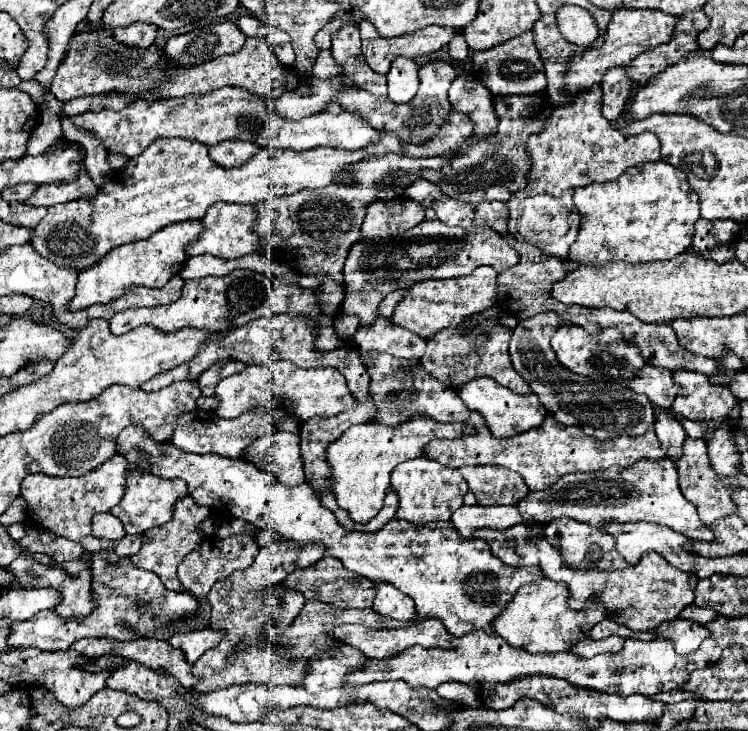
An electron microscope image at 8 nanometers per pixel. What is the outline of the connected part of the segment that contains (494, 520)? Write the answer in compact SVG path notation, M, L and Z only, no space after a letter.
M461 506L451 518L455 530L463 538L473 538L475 530L491 528L491 530L507 530L515 524L531 524L519 516L517 506Z

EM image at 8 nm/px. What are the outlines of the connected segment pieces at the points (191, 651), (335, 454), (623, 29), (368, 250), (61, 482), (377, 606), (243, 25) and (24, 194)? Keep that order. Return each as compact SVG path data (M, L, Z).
M193 630L193 632L179 632L179 634L173 634L167 642L173 646L173 648L179 648L183 654L185 654L185 660L189 664L195 664L195 660L207 652L209 648L213 648L215 644L219 644L219 640L223 638L223 632L217 632L217 630Z
M415 416L399 426L383 426L383 424L363 424L351 426L339 440L329 444L327 460L331 464L333 486L331 490L337 496L337 502L353 522L365 524L377 516L379 508L383 508L385 492L389 490L389 478L397 464L423 456L423 448L433 438L459 438L463 434L471 434L475 428L471 424L445 424L435 422L429 416Z
M619 8L619 12L613 12L613 18L603 34L603 44L599 48L591 48L591 50L585 50L581 54L575 54L571 58L571 64L569 64L569 70L565 74L565 82L563 82L565 92L569 92L569 94L583 92L583 90L591 88L595 82L601 82L603 74L609 68L627 66L633 58L637 58L645 50L655 48L659 44L667 44L671 40L671 32L675 28L675 22L677 22L675 16L663 14L657 10Z
M423 220L411 230L411 240L401 236L393 242L357 242L349 250L343 268L347 282L347 300L343 300L343 312L357 314L361 318L361 326L369 326L377 318L379 302L393 290L407 288L409 284L429 278L461 278L471 274L477 266L493 266L497 272L501 272L517 262L519 254L515 248L511 248L505 238L491 228L451 228L441 220Z
M123 456L109 458L103 466L79 476L79 478L55 478L45 474L31 474L23 480L21 496L29 502L29 516L67 540L79 540L93 536L91 530L91 512L109 512L123 498L125 490L125 470L127 462Z
M375 584L377 596L373 602L373 610L385 618L393 618L399 622L417 622L419 616L415 612L415 604L413 600L395 590L395 586L391 584Z
M251 14L241 16L237 24L239 24L239 28L243 30L245 36L261 36L261 38L269 36L269 26L263 24L257 16L251 16Z
M27 182L27 184L19 184L19 186L15 186L15 188L5 188L3 192L1 192L1 196L3 196L3 200L17 200L17 202L25 202L33 192L35 192L35 188L37 188L37 184L31 184L31 182Z

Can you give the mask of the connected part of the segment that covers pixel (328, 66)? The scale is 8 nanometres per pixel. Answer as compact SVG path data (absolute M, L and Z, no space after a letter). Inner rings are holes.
M321 50L317 60L315 60L315 66L313 66L313 76L315 78L333 78L333 76L339 76L343 72L343 68L339 68L339 64L335 64L335 58L331 56L331 50Z

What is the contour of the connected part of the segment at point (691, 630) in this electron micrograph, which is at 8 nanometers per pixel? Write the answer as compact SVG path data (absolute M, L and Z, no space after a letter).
M669 620L663 622L661 626L657 626L659 630L659 638L667 638L675 642L675 650L677 654L691 654L699 648L699 644L709 636L709 632L697 624L697 622L689 622L689 620Z

